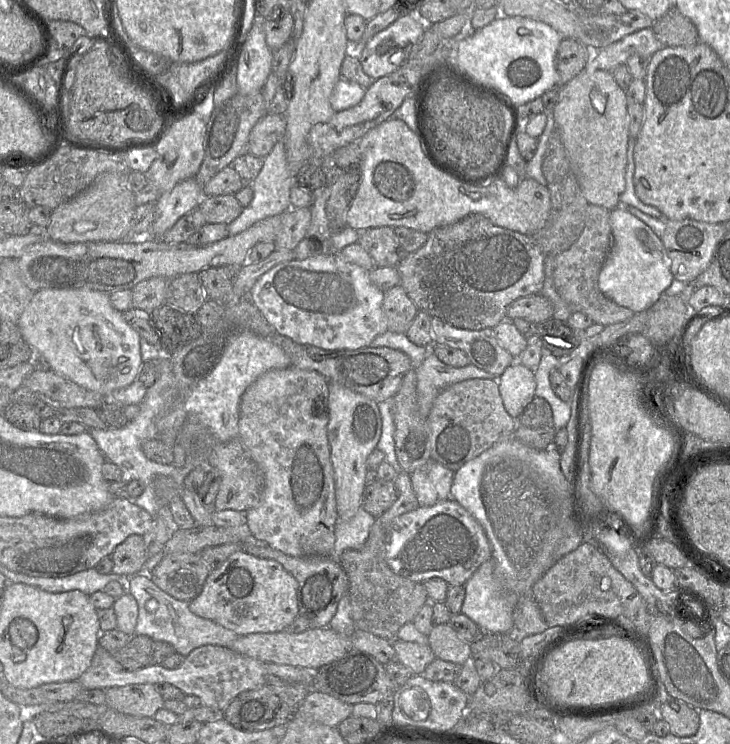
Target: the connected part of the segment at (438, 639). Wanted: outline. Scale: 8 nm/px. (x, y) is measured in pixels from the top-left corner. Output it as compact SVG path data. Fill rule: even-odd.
M448 624L434 625L427 637L428 646L436 658L460 666L471 661L470 644L462 640Z

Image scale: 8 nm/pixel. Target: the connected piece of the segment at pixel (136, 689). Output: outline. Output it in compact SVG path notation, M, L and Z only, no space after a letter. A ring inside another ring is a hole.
M129 684L106 689L105 704L123 714L154 717L164 699L153 684Z

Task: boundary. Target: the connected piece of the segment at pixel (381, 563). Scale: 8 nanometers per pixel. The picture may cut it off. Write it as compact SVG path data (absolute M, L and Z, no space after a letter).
M405 471L397 473L394 484L398 492L397 499L388 510L375 519L364 546L360 549L348 549L340 556L340 564L349 578L351 617L356 629L387 640L395 640L399 629L412 622L425 604L431 603L423 583L396 574L386 559L385 544L390 525L397 517L419 507L410 474Z

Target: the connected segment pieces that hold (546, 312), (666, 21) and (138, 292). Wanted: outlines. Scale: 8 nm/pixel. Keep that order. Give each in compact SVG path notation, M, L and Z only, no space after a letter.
M541 293L532 294L516 299L507 308L508 320L523 318L535 323L543 323L554 315L554 306Z
M675 6L655 21L651 28L664 47L690 47L699 42L695 25Z
M154 277L139 282L132 288L133 308L150 313L165 304L169 278Z

